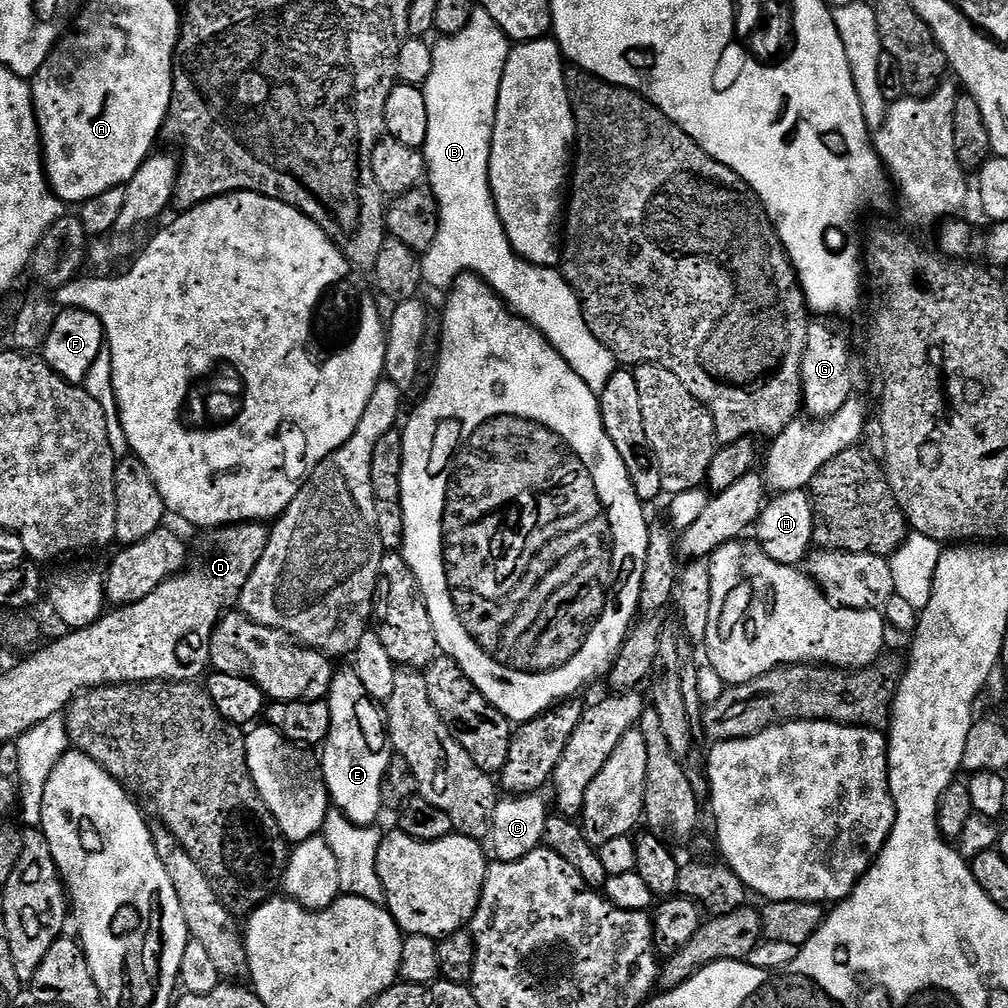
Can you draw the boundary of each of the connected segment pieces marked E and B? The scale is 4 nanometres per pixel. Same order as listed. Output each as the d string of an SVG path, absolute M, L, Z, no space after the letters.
M355 667L333 671L326 699L330 706L330 734L322 745L322 775L331 803L352 824L375 825L384 808L382 778L394 755L386 735L385 721L380 719L373 724L364 724L369 705L362 678L358 678Z
M476 6L472 9L470 26L466 26L466 30L437 41L432 44L434 66L430 66L430 78L426 78L422 85L426 114L430 118L422 153L427 164L426 180L440 213L440 229L432 245L419 257L423 283L427 287L448 290L459 276L471 274L480 277L516 315L537 328L550 342L550 346L554 346L554 350L558 350L558 354L570 362L570 370L574 370L574 374L578 374L578 378L582 378L582 382L586 382L586 386L598 394L606 390L606 382L610 382L610 378L618 371L616 357L609 348L602 346L602 342L598 342L598 338L594 338L594 334L590 334L582 306L563 275L556 268L543 268L526 262L513 250L494 206L488 167L498 90L502 86L502 70L506 70L506 58L510 51L508 35L501 30L498 22L494 22L494 18L490 18L490 14L486 14L484 8Z

